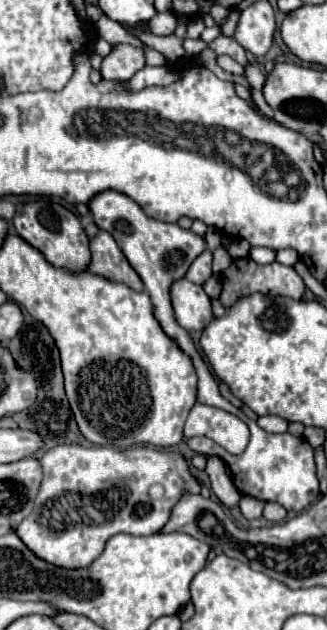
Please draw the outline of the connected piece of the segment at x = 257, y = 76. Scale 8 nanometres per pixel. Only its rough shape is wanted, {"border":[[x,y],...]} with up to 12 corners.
{"border":[[256,66],[246,68],[246,80],[262,90],[266,76]]}

